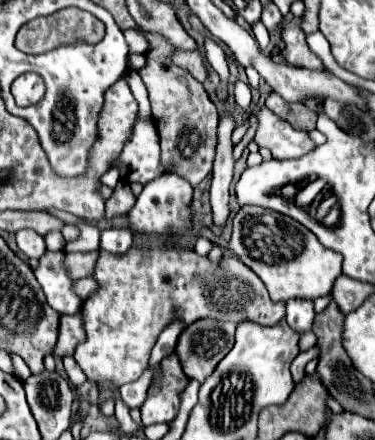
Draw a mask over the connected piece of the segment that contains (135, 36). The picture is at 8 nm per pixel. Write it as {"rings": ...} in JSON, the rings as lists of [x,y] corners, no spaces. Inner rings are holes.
{"rings":[[[125,30],[125,40],[129,44],[129,50],[131,52],[137,52],[137,54],[147,54],[149,52],[149,40],[145,38],[145,34],[141,30]]]}

